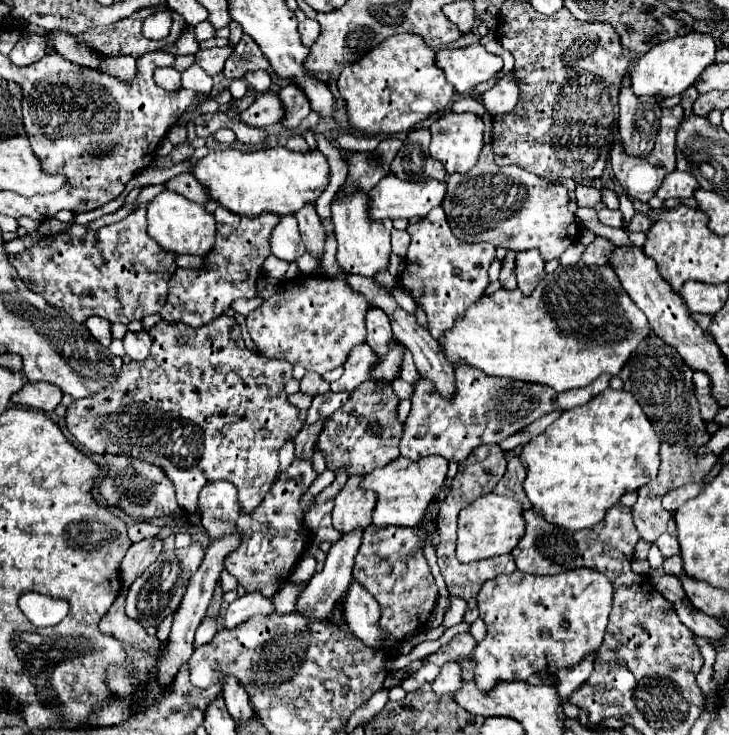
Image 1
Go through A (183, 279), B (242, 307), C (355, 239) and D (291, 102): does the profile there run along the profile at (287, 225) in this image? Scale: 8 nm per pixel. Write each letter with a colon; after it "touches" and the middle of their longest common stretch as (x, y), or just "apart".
A: touches (270, 235)
B: apart
C: apart
D: apart

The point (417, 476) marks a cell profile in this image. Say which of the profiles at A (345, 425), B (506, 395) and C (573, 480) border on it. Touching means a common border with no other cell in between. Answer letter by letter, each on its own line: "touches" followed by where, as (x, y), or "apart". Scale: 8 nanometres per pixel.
A: touches (382, 466)
B: touches (424, 457)
C: apart

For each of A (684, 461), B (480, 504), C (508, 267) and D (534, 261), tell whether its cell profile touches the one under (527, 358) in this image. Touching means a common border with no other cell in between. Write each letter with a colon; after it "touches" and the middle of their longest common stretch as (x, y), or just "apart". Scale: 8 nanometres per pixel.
A: touches (632, 352)
B: apart
C: touches (509, 289)
D: touches (533, 287)

